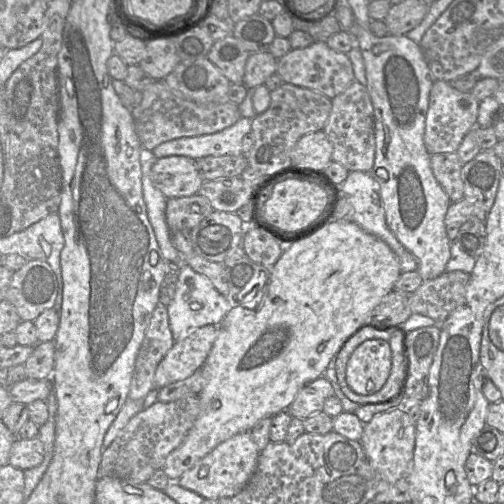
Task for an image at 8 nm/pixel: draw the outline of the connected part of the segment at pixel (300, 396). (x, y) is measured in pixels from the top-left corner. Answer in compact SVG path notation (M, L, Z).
M321 376L299 391L287 411L293 418L309 418L322 412L325 400L333 395L334 388L331 382L325 376Z

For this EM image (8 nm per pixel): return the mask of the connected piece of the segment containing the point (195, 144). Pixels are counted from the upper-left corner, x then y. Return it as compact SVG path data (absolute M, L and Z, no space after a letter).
M241 117L233 125L211 134L172 139L156 146L154 156L186 156L198 159L208 156L240 155L242 138L251 131L251 119Z

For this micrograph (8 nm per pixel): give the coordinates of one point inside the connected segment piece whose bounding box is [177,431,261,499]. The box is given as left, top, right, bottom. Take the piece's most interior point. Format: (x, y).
(225, 471)

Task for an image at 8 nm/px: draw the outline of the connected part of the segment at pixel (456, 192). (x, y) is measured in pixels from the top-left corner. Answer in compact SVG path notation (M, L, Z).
M456 152L431 155L430 164L432 172L444 189L451 202L464 198L464 185L461 171L464 164Z

